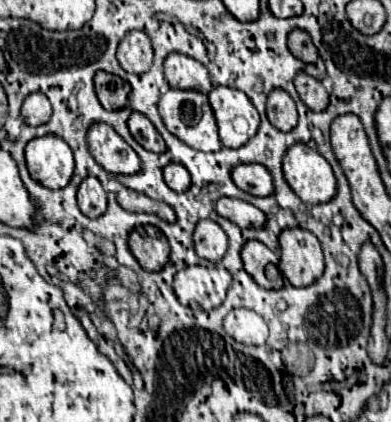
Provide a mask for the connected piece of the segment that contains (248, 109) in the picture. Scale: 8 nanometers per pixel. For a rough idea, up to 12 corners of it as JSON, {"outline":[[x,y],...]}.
{"outline":[[215,87],[209,103],[225,147],[257,133],[259,113],[243,91]]}

